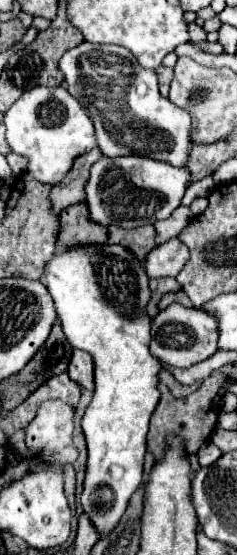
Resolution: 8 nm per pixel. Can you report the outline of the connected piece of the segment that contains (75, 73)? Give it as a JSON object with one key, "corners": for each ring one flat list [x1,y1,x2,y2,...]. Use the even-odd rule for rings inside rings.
{"corners":[[90,44,68,50,60,62,60,70,66,76,68,92,86,108,88,116,96,120,98,148,108,158,118,158,124,154,146,156,154,160,168,162,172,166,184,166,190,144,190,114,174,106,168,98,158,92,158,78,154,70,138,66,138,60,120,46,114,44],[130,94,130,104,128,104],[128,108,130,108,130,120],[110,122,124,122,126,126,110,126]]}

